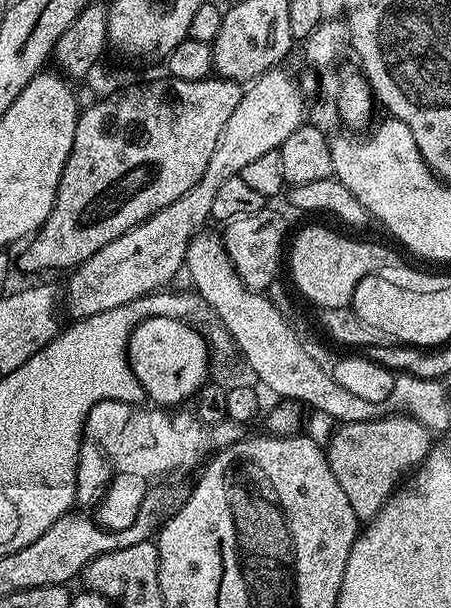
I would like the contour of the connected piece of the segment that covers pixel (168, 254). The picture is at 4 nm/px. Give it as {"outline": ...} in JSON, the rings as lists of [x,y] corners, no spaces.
{"outline":[[[276,66],[269,69],[257,79],[254,79],[247,87],[247,92],[243,92],[239,97],[237,107],[225,122],[225,126],[218,136],[217,147],[209,158],[208,167],[202,173],[201,180],[197,182],[184,194],[167,205],[155,214],[148,217],[142,224],[127,230],[117,240],[110,241],[103,245],[87,261],[75,268],[69,275],[69,296],[65,298],[65,306],[75,318],[88,318],[96,315],[97,312],[109,311],[111,308],[120,307],[134,299],[141,298],[149,293],[156,293],[164,289],[177,274],[182,271],[187,259],[188,244],[202,229],[201,226],[206,221],[209,222],[213,208],[214,197],[217,196],[218,189],[231,178],[238,177],[246,165],[257,160],[258,157],[265,155],[269,151],[279,148],[280,144],[292,135],[292,132],[299,126],[304,125],[305,118],[305,97],[304,91],[298,81],[293,82],[290,74],[283,70],[284,67]]]}

